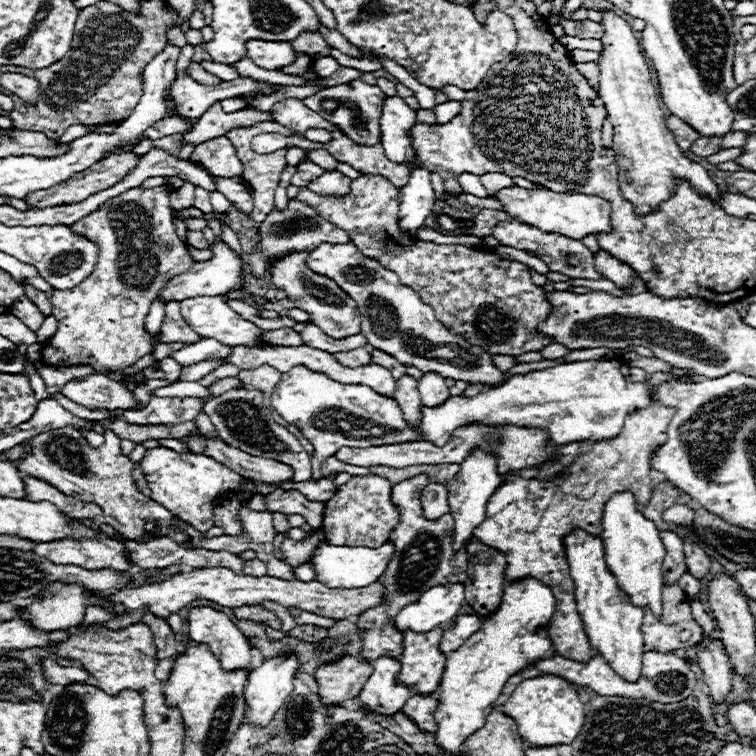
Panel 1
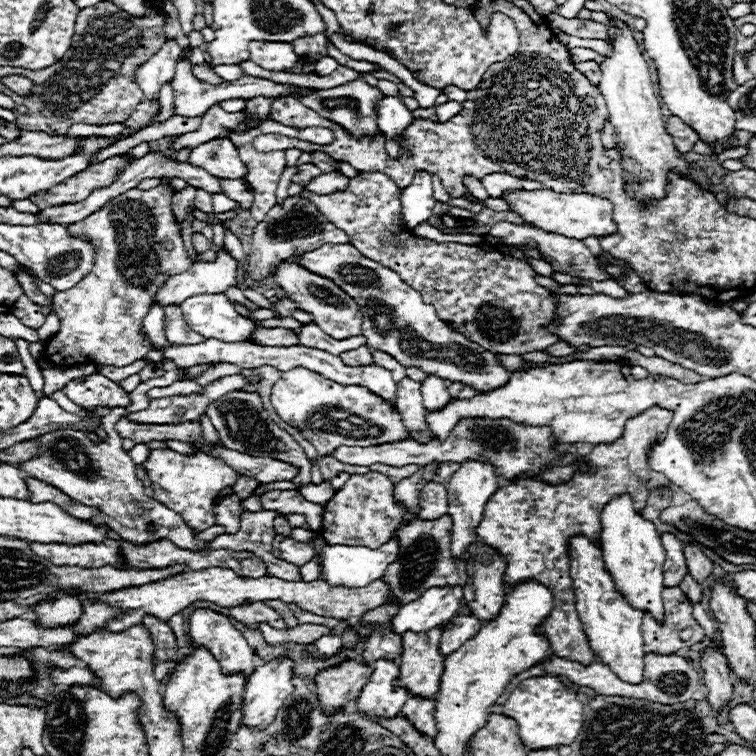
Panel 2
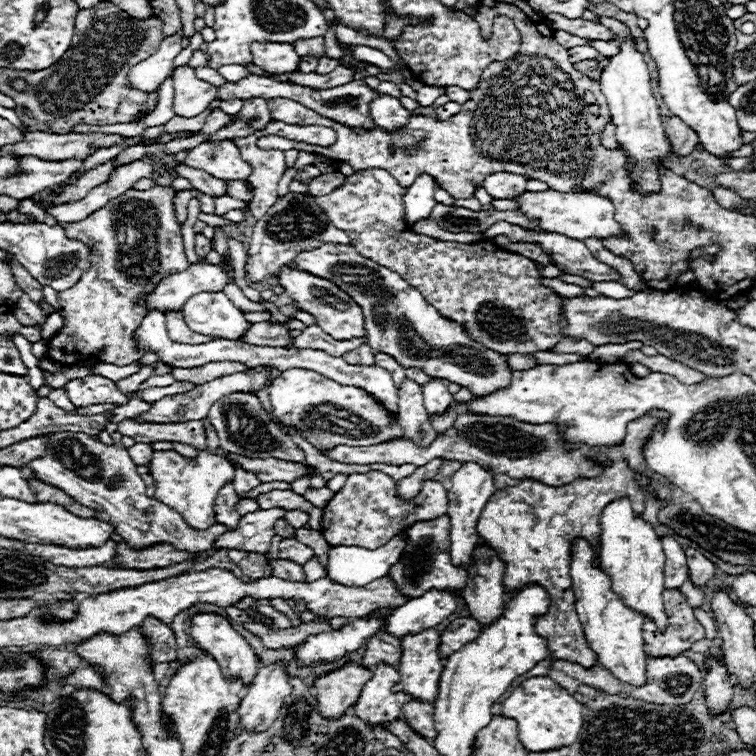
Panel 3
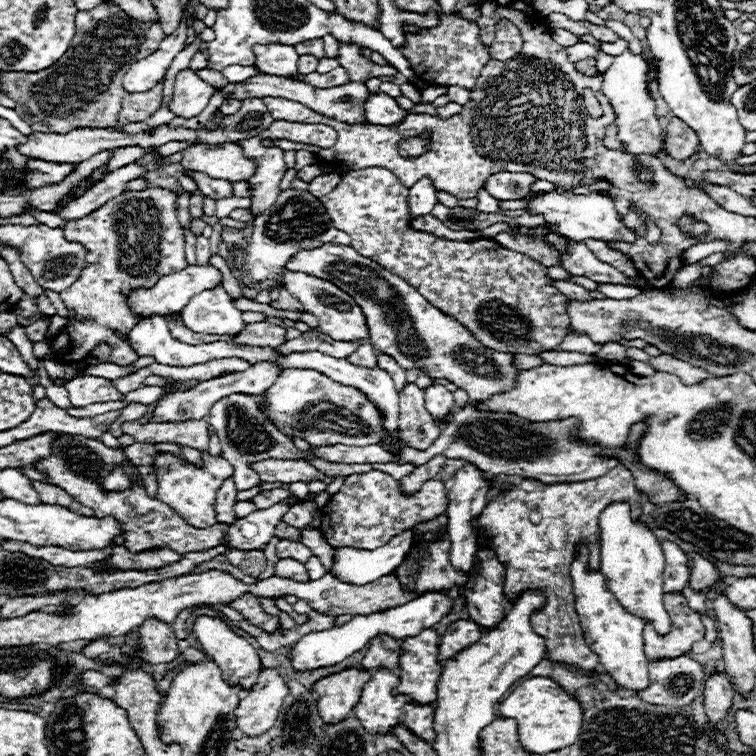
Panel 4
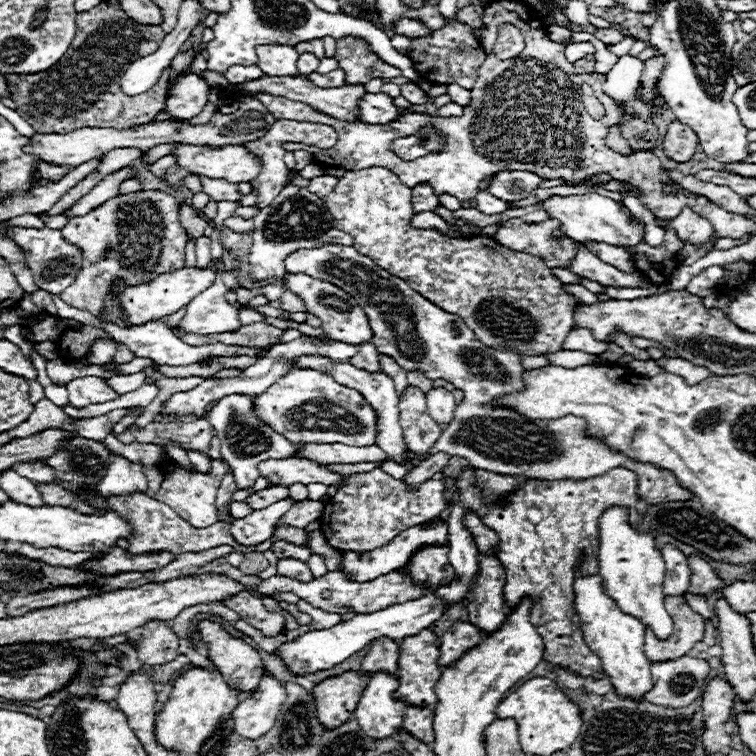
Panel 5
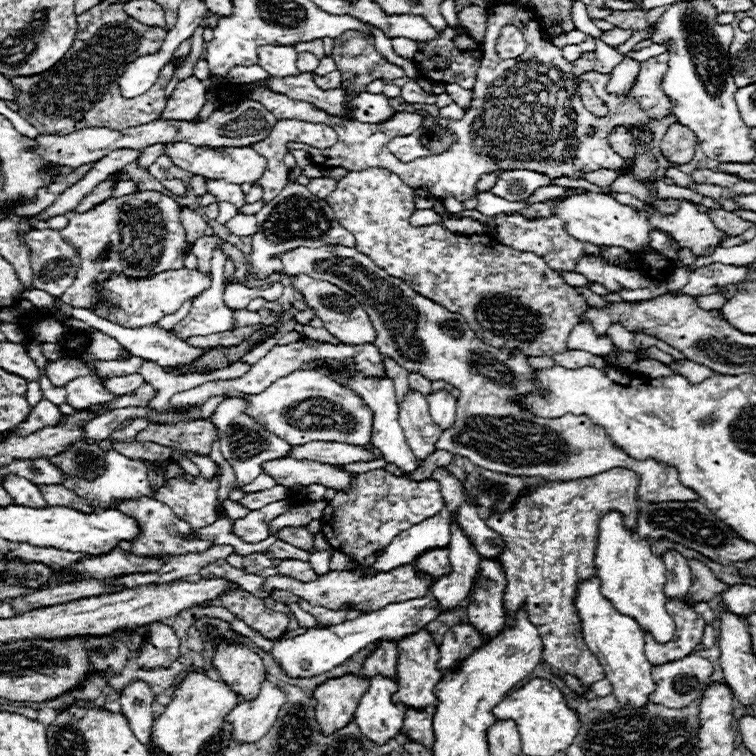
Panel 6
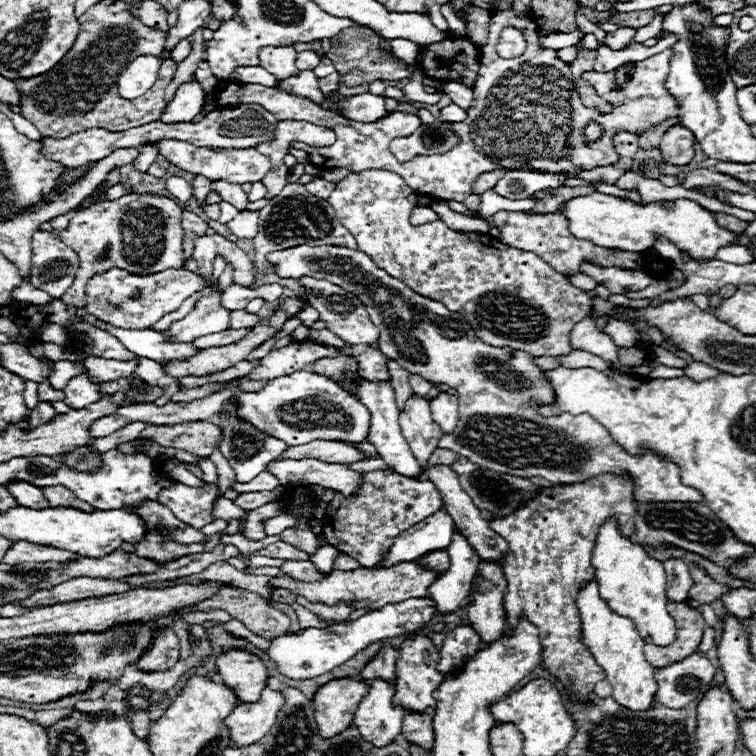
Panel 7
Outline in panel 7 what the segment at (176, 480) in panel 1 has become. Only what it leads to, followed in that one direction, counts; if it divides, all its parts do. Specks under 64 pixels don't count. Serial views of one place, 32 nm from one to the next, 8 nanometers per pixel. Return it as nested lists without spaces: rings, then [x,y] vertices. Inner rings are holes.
[[[176,482],[174,486],[158,494],[158,502],[168,506],[174,516],[194,528],[202,528],[212,522],[212,504],[216,500],[216,484],[206,484],[204,488],[190,488]]]

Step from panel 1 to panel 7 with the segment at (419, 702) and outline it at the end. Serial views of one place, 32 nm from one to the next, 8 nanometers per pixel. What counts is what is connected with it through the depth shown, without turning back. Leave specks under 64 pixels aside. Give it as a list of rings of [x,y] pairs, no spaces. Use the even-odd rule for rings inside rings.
[[[406,712],[406,718],[402,722],[402,736],[410,744],[418,744],[426,748],[428,752],[434,746],[434,730],[432,730],[432,716],[428,714],[414,714]]]

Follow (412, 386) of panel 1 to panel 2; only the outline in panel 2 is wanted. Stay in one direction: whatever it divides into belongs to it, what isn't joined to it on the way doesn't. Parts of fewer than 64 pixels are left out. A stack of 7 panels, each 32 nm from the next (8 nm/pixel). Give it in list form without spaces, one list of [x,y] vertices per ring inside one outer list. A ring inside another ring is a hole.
[[[402,378],[396,390],[396,406],[400,410],[402,424],[406,426],[410,438],[420,444],[428,444],[432,440],[432,432],[426,424],[426,410],[422,406],[420,384],[410,378]]]

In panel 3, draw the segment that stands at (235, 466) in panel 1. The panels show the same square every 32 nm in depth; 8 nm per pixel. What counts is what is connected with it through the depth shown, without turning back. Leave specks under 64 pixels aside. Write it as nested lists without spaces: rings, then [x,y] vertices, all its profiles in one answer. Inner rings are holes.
[[[238,456],[236,458],[246,470],[254,472],[258,476],[260,482],[294,482],[302,476],[312,476],[314,468],[312,466],[304,466],[298,462],[286,462],[286,460],[278,460],[278,458],[266,458],[266,460],[248,460]]]

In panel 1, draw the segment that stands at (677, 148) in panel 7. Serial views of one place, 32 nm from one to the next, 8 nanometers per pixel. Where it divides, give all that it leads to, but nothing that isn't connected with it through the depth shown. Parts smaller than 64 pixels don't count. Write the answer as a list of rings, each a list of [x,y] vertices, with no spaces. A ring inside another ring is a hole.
[[[670,116],[670,118],[666,120],[666,126],[670,128],[670,132],[672,132],[674,138],[676,138],[676,144],[678,144],[684,152],[688,152],[690,146],[700,138],[700,134],[698,134],[692,126],[688,126],[686,122],[682,122],[678,116]]]

